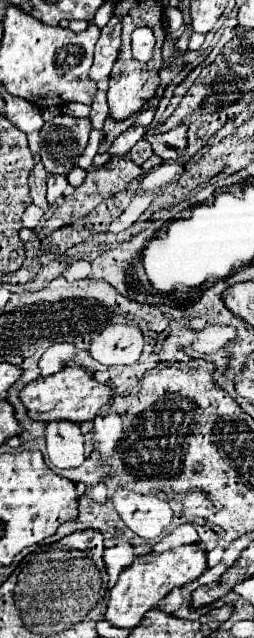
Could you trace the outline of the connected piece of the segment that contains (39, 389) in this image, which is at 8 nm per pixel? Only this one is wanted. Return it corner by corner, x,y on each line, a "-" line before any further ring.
69,366
47,378
37,378
19,392
19,400
27,408
29,418
37,422
53,422
53,420
69,420
75,424
89,422
97,416
99,408
109,402
109,398
111,398
109,386
93,380
93,376
87,374
81,366

